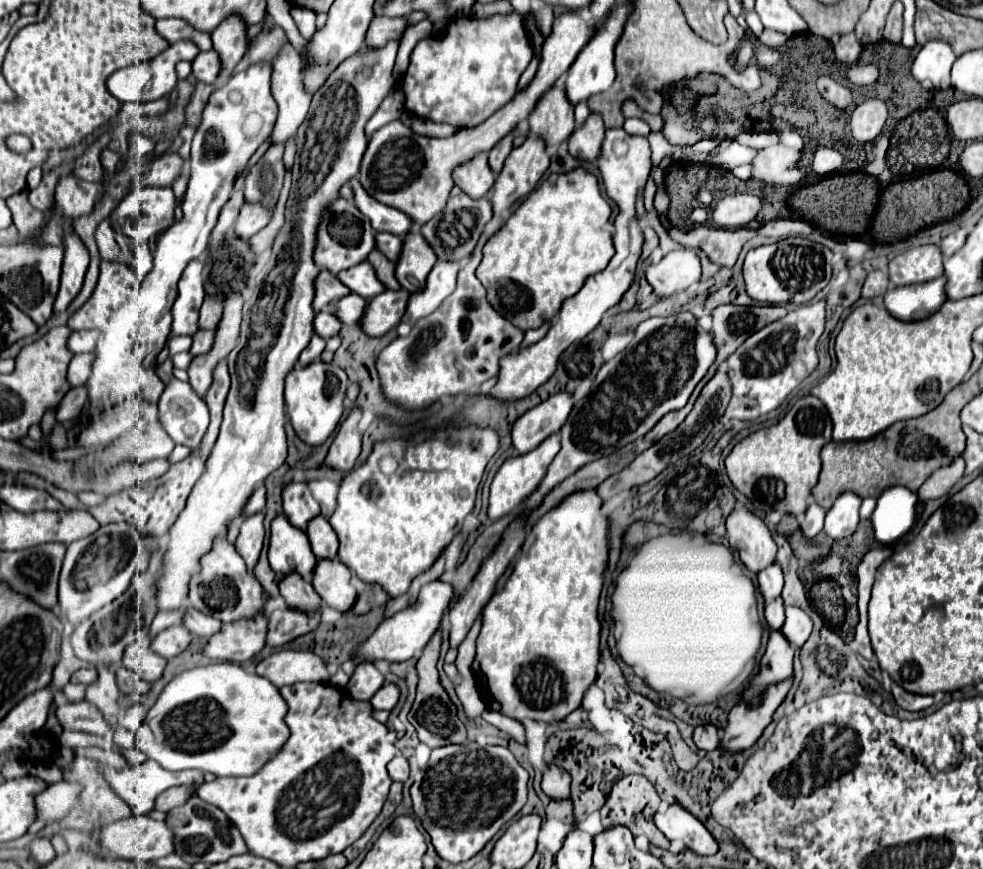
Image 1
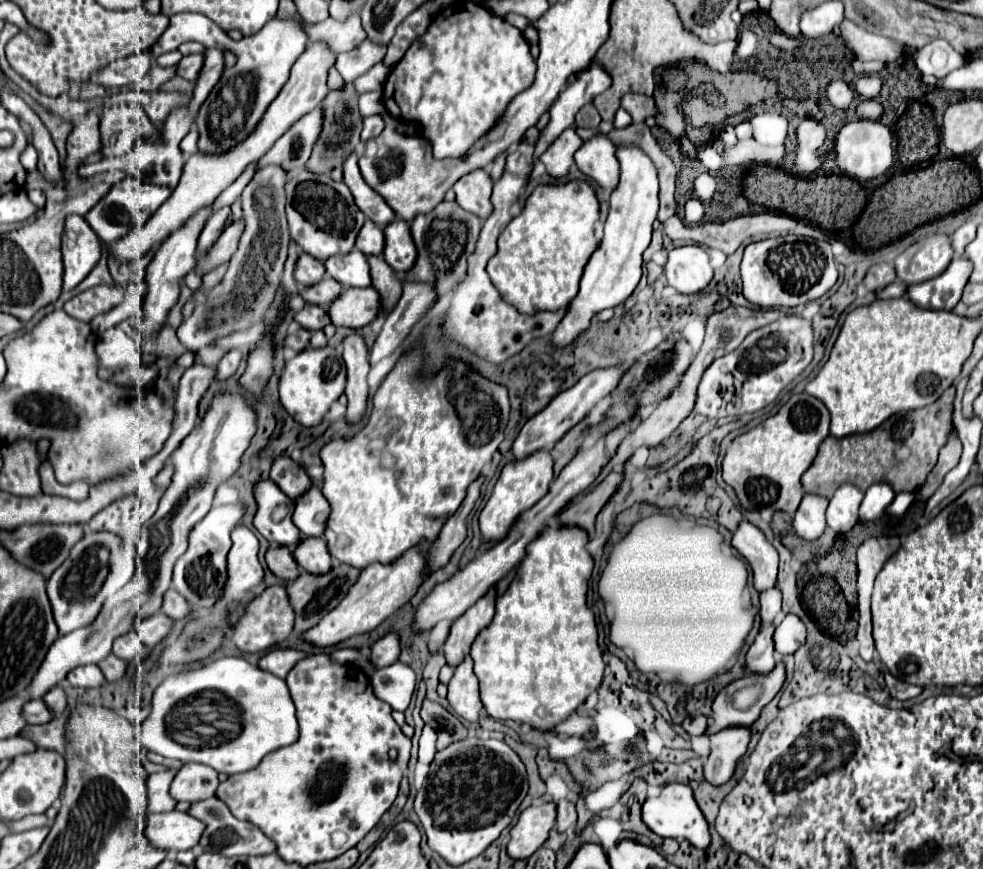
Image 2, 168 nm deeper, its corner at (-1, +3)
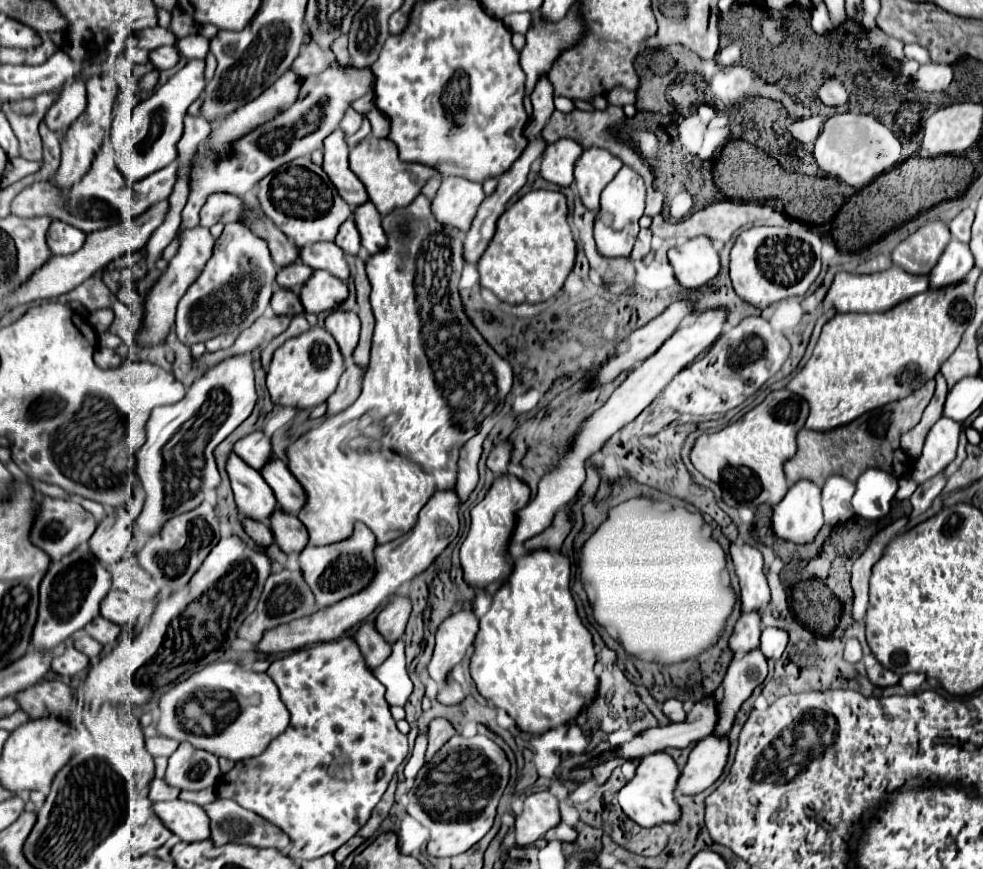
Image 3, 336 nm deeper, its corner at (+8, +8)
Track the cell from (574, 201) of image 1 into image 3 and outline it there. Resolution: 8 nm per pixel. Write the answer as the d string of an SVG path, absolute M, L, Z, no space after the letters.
M532 190L498 220L496 234L478 262L480 286L510 306L542 304L554 298L574 268L576 242L566 222L566 198L560 192Z

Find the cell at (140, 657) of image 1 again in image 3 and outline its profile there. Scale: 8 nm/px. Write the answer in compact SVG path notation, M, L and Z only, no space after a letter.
M98 616L98 618L94 618L90 624L86 624L84 630L86 630L94 640L98 640L100 644L116 642L118 636L120 636L120 632L122 632L122 628L120 628L118 624L110 622L110 620L102 618L102 616Z

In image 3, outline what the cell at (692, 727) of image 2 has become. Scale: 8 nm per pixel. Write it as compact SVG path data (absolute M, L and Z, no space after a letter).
M670 698L662 704L662 712L666 718L670 718L670 722L682 722L682 718L686 718L686 712L682 710L682 702L676 698Z

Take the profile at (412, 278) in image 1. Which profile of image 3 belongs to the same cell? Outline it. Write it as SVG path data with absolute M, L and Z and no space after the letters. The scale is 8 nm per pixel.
M364 202L362 206L354 208L354 222L362 238L362 246L368 250L368 254L376 254L386 246L386 234L380 226L380 214L378 210L370 204Z

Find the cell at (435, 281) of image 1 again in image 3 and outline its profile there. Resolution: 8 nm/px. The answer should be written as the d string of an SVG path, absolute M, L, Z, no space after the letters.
M352 362L346 366L346 372L342 374L336 392L326 400L324 418L330 418L330 416L346 410L346 406L350 406L350 402L354 402L354 398L358 398L360 388L362 388L362 374L364 374L364 370L360 370Z

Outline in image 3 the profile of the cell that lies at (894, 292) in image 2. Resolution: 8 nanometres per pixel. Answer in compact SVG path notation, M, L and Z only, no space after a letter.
M892 266L890 270L876 272L876 274L852 274L852 272L838 272L834 276L832 286L824 298L824 304L830 304L836 312L884 312L892 306L928 290L928 276L908 274L900 266Z

